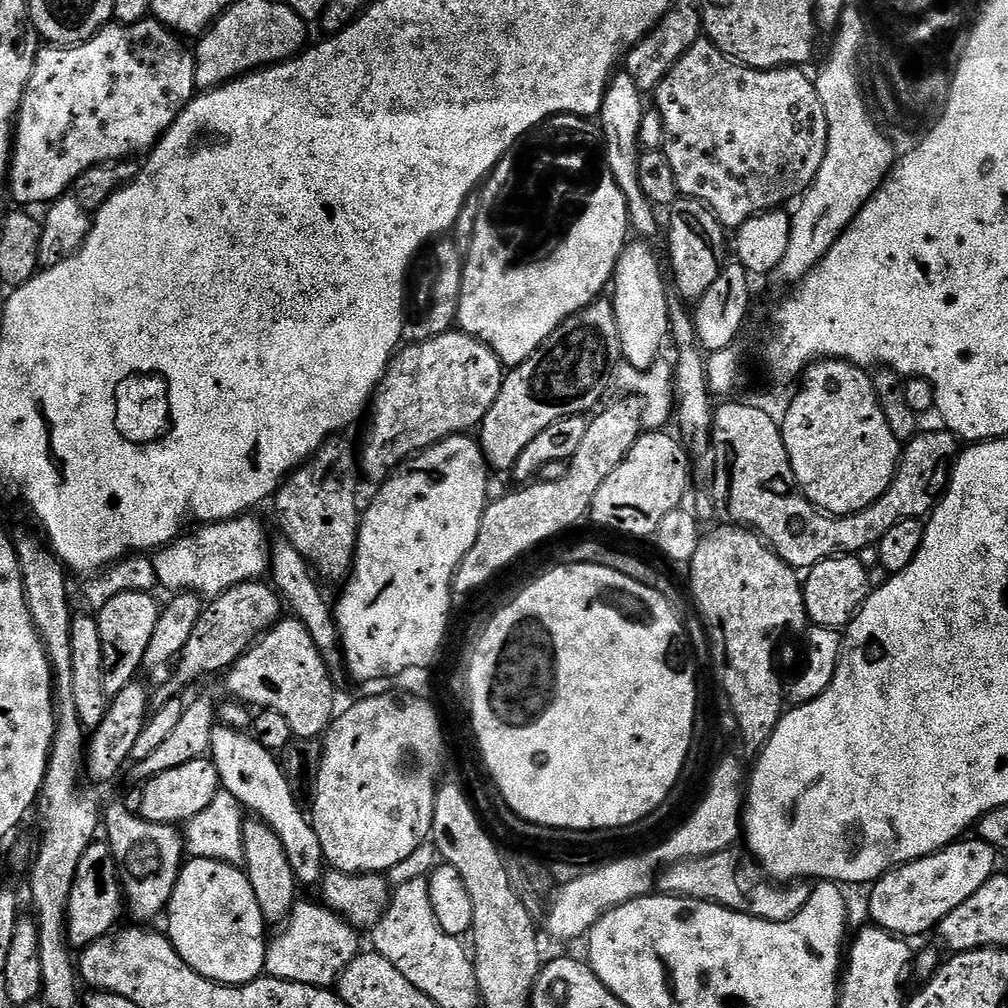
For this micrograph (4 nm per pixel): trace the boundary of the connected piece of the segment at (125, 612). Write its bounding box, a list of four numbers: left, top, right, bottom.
[96,590,162,698]

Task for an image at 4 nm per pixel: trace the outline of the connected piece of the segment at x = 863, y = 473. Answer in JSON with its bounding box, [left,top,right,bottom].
[779,358,902,516]

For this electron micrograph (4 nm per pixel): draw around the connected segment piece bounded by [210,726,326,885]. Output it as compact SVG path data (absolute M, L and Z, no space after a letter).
M223 726L213 727L210 759L220 775L221 789L232 794L242 809L252 811L249 813L255 819L263 820L270 826L270 830L274 830L274 834L278 834L278 838L282 838L282 850L286 850L286 858L290 858L290 866L294 870L297 881L301 885L319 885L326 871L322 842L318 842L318 834L312 828L311 819L306 815L305 809L304 812L300 809L303 808L301 801L297 800L296 795L292 792L292 785L288 783L285 769L281 767L281 761L273 753L266 751L256 741L255 736Z

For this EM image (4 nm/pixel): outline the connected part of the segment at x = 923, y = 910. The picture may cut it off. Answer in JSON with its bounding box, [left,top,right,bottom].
[868,838,997,938]

